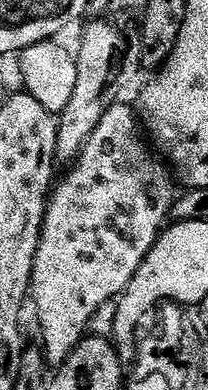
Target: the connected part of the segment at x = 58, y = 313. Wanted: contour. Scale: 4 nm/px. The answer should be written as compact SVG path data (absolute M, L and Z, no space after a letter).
M126 102L113 104L108 114L100 118L100 126L92 130L92 138L88 138L77 160L69 165L67 172L70 173L63 180L61 177L51 191L30 283L32 312L34 308L38 315L38 328L42 331L40 347L51 365L65 364L70 353L87 335L92 314L96 314L104 302L126 291L167 223L170 208L176 199L175 181L171 169L155 155L144 136L142 141L141 135L143 133L135 109L133 112Z

